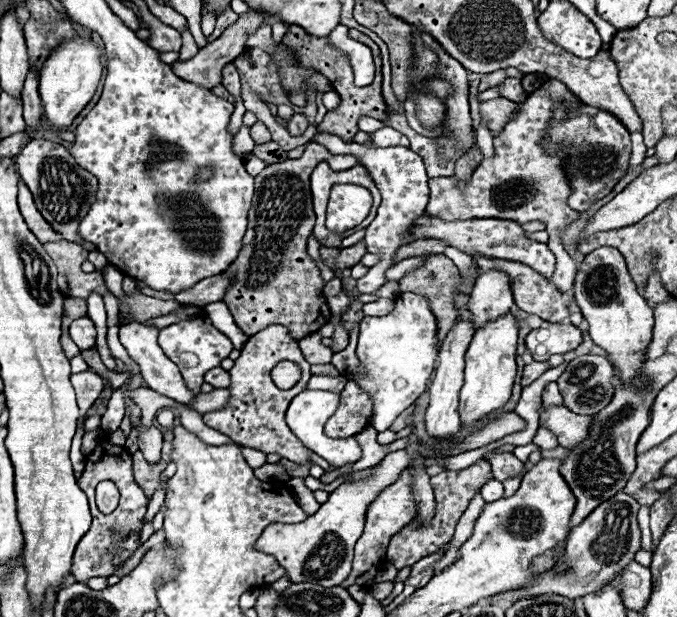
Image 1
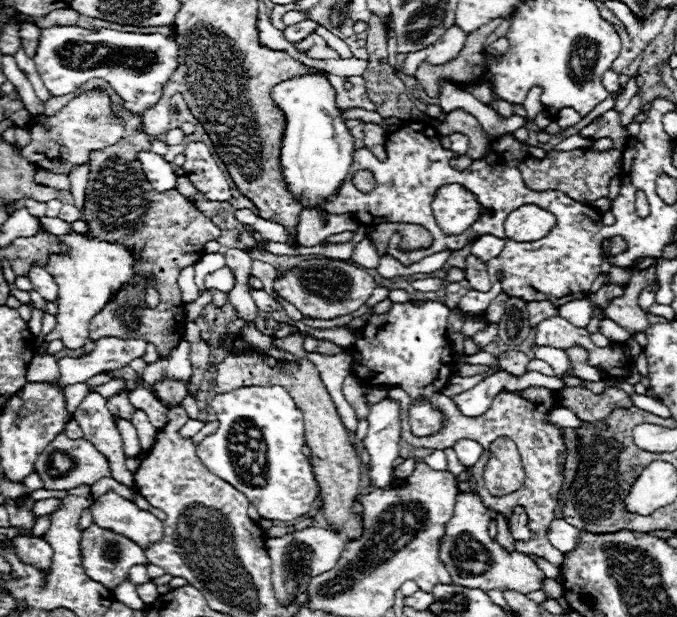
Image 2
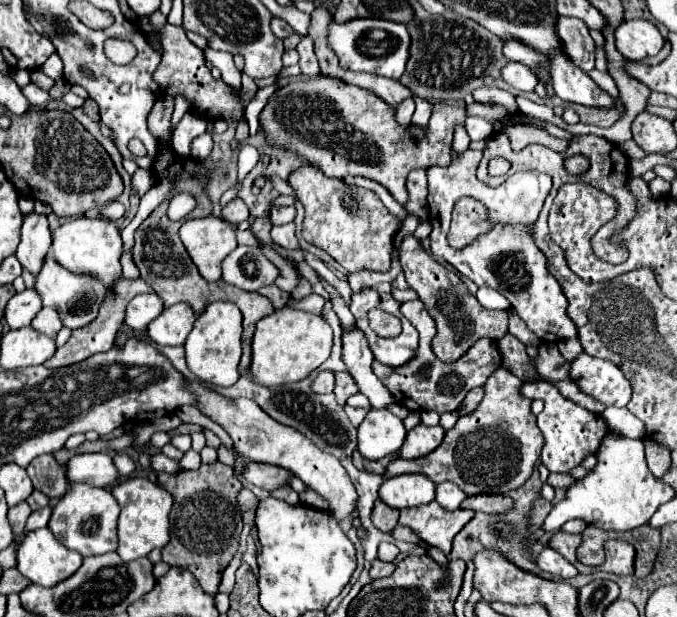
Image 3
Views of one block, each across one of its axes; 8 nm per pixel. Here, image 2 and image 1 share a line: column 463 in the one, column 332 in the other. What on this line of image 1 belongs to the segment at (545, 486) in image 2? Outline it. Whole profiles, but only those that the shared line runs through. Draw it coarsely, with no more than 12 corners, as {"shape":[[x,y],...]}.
{"shape":[[352,380],[338,410],[326,422],[326,436],[350,438],[372,418],[372,402]]}

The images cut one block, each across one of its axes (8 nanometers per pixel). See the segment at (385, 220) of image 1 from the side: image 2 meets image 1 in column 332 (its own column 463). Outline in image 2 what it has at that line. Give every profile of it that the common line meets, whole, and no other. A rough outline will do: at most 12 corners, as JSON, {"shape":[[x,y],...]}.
{"shape":[[452,134],[452,152],[464,154],[468,138],[464,134]]}

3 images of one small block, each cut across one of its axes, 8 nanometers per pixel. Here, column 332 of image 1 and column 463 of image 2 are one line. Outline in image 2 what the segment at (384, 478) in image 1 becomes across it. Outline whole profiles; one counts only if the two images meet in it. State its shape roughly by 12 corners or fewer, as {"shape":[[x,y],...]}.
{"shape":[[470,490],[456,496],[440,558],[458,586],[542,588],[538,564],[488,534]]}

